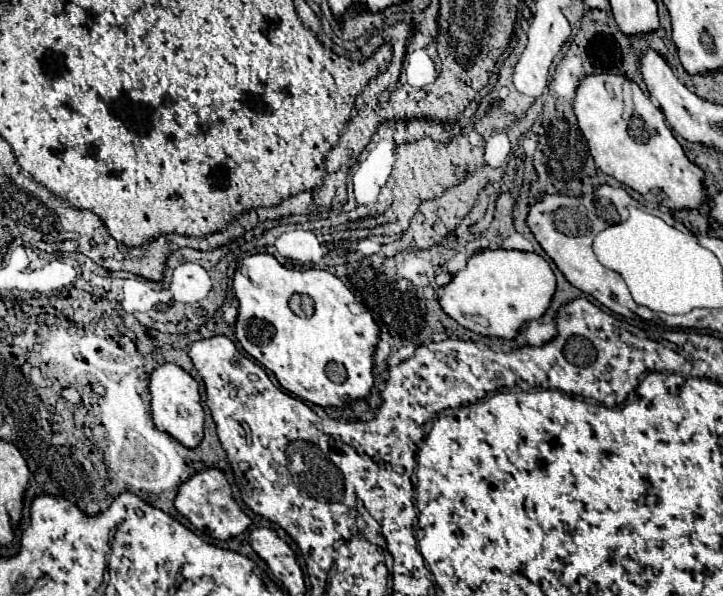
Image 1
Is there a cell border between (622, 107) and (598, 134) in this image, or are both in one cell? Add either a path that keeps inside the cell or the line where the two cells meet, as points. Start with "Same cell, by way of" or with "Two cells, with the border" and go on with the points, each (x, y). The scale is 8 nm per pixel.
Same cell, by way of (607, 119)

